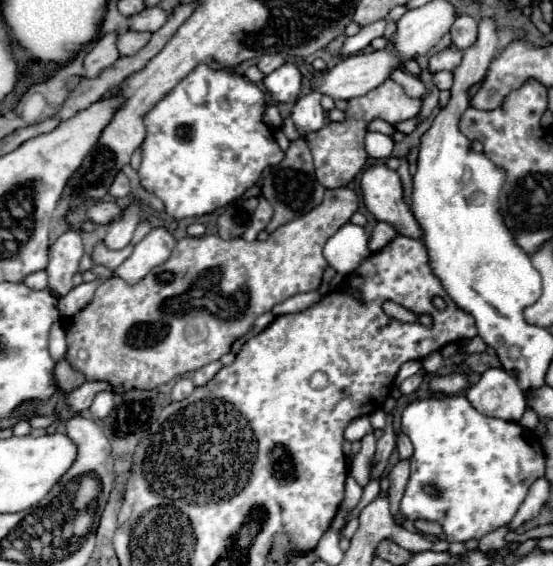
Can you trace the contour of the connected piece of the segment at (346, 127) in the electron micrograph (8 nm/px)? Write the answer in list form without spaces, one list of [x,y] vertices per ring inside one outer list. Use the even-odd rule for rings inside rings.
[[[388,79],[374,91],[370,91],[364,97],[352,99],[346,109],[346,121],[342,123],[328,123],[324,129],[316,133],[308,133],[304,139],[314,155],[314,167],[316,167],[316,179],[322,183],[326,189],[338,189],[346,187],[364,167],[366,167],[366,155],[364,155],[364,135],[366,135],[366,125],[372,119],[384,119],[390,125],[398,121],[406,121],[418,115],[422,101],[412,99],[404,93],[404,89]]]

